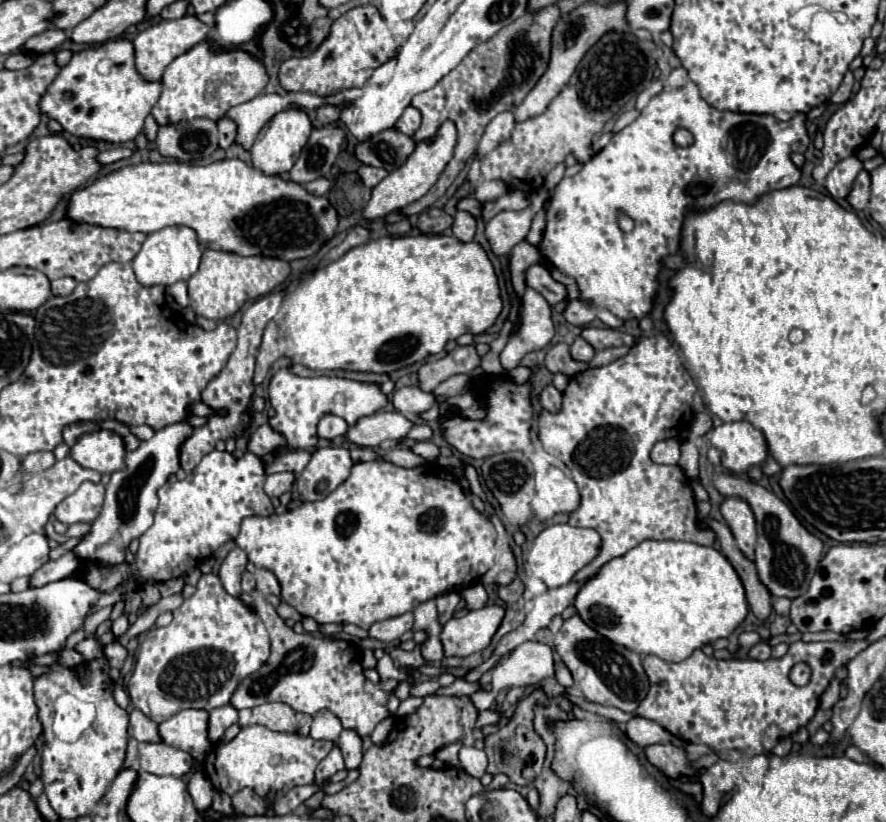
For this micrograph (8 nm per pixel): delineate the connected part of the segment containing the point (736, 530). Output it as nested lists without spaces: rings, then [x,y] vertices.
[[[729,496],[719,504],[719,510],[727,526],[731,528],[741,552],[753,560],[757,534],[755,534],[755,516],[751,512],[751,506],[743,498]]]

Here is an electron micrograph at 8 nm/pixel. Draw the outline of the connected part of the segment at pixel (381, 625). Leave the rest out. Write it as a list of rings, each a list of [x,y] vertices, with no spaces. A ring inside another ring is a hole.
[[[409,612],[409,614],[401,614],[397,618],[375,622],[369,628],[369,638],[379,640],[379,642],[393,642],[411,628],[413,628],[413,614]]]

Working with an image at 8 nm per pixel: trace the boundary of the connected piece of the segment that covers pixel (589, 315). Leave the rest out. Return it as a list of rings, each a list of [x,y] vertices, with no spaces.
[[[553,270],[551,274],[553,274],[553,278],[557,278],[559,282],[565,282],[565,286],[567,286],[567,290],[569,290],[569,306],[567,306],[567,310],[565,310],[567,322],[569,322],[569,324],[575,324],[575,326],[585,326],[585,324],[589,324],[589,322],[595,318],[595,314],[593,314],[587,306],[581,304],[581,300],[579,300],[579,290],[577,290],[573,278],[561,274],[559,270]]]

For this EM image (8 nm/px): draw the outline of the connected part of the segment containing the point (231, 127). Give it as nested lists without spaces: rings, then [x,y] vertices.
[[[229,118],[219,120],[217,122],[217,128],[219,128],[219,146],[221,148],[229,148],[235,142],[235,134],[237,134],[235,122],[229,120]]]

